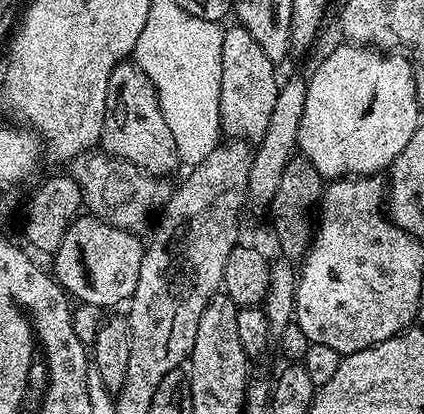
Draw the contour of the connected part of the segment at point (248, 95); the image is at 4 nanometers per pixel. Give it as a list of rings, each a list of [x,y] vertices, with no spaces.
[[[240,24],[224,27],[219,116],[226,135],[244,139],[250,144],[261,141],[267,132],[267,124],[271,124],[271,111],[275,109],[275,96],[279,89],[277,70],[278,67],[267,58],[247,28]]]

